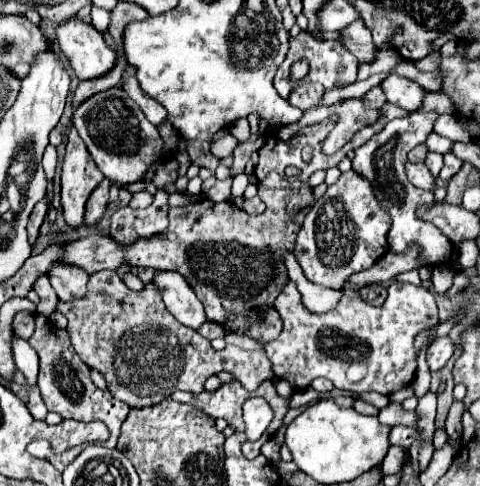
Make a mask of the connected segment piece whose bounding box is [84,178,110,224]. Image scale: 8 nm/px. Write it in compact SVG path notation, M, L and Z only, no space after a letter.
M104 178L100 182L100 186L96 186L96 190L92 190L92 194L86 202L86 214L84 214L86 224L96 224L100 220L100 216L104 214L104 208L108 204L108 188L110 188L110 180Z

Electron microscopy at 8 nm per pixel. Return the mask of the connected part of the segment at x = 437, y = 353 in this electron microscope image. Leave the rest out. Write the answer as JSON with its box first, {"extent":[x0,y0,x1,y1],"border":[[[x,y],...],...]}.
{"extent":[426,336,454,372],"border":[[[448,336],[434,340],[434,342],[428,346],[428,350],[426,350],[426,362],[428,362],[430,370],[432,370],[432,372],[434,372],[434,370],[440,370],[440,368],[450,360],[452,352],[454,352],[454,344],[450,342]]]}

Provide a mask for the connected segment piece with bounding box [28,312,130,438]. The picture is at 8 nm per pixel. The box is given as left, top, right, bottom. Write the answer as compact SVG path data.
M36 312L36 330L28 342L38 352L38 358L40 358L38 388L40 388L40 394L44 396L46 408L58 412L62 418L72 418L72 420L80 420L80 422L100 420L108 426L108 430L116 430L116 438L118 438L120 426L126 420L130 408L128 408L128 404L112 398L112 394L108 390L98 390L92 384L90 368L76 356L68 330L54 328L48 318L44 318L42 314Z

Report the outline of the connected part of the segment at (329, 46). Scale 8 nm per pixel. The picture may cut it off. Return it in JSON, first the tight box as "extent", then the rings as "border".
{"extent":[274,32,358,98],"border":[[[300,32],[300,36],[296,38],[290,38],[290,48],[288,48],[288,54],[284,58],[284,62],[280,64],[280,70],[276,72],[276,78],[274,78],[274,86],[276,86],[276,92],[282,96],[282,98],[288,98],[288,94],[296,88],[296,84],[290,84],[288,82],[288,74],[290,74],[290,66],[300,60],[300,58],[308,58],[310,62],[310,72],[306,76],[306,80],[312,80],[312,82],[320,82],[324,88],[336,88],[338,84],[342,86],[348,86],[356,80],[356,68],[358,68],[358,62],[356,58],[344,50],[344,46],[340,46],[340,42],[336,40],[330,40],[330,42],[322,42],[322,40],[316,40],[304,32]]]}

